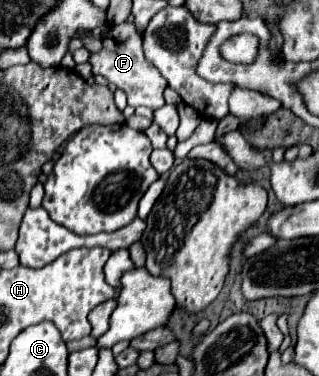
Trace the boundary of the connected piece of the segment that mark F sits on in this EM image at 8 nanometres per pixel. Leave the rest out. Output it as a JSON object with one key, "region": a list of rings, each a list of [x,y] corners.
{"region":[[[128,22],[114,24],[108,30],[108,34],[104,36],[104,48],[98,54],[90,56],[90,64],[92,64],[94,74],[106,76],[108,82],[112,82],[116,88],[126,92],[130,106],[134,106],[134,108],[148,106],[152,110],[158,110],[164,106],[162,92],[166,88],[166,80],[164,80],[164,76],[160,76],[160,70],[144,58],[142,34],[136,32],[134,24],[128,24]]]}

